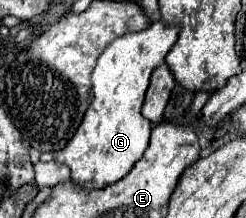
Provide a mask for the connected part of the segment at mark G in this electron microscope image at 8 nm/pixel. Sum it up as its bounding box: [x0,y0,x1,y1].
[55,19,177,189]

